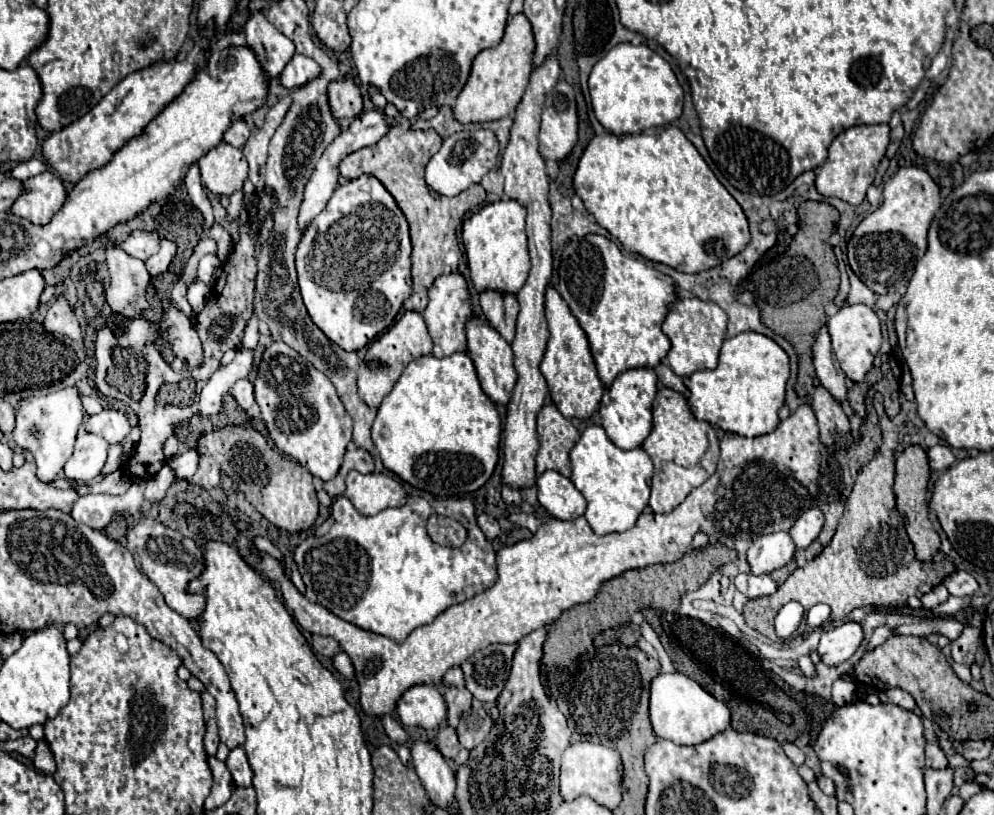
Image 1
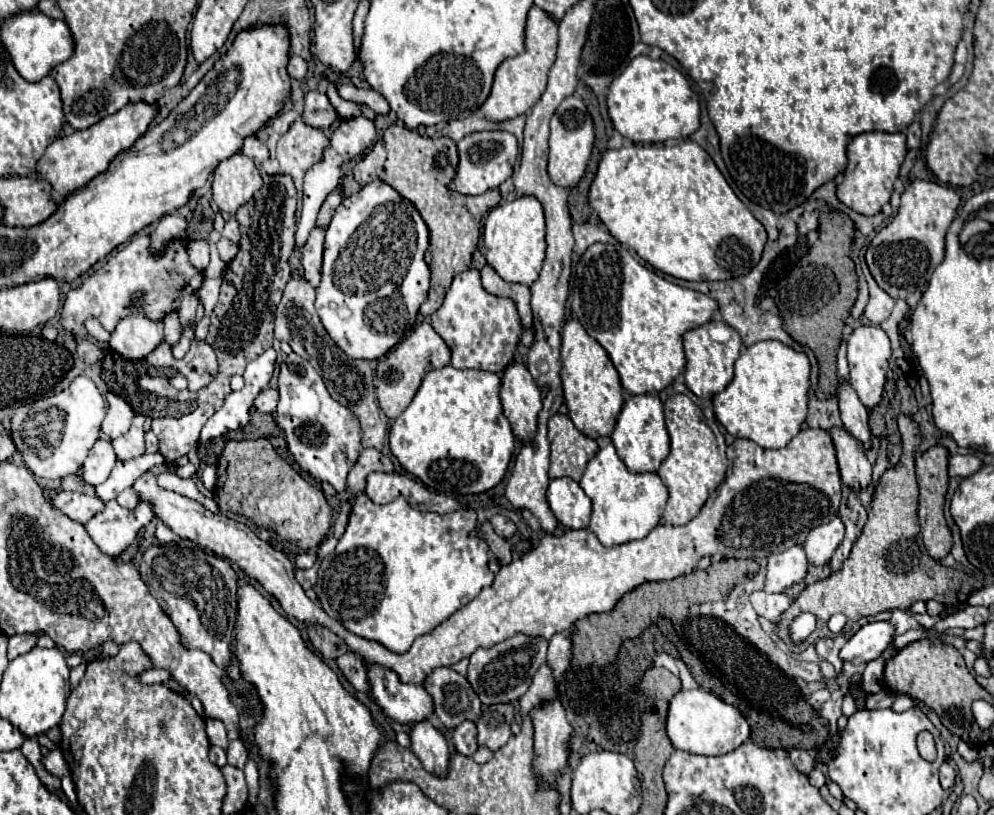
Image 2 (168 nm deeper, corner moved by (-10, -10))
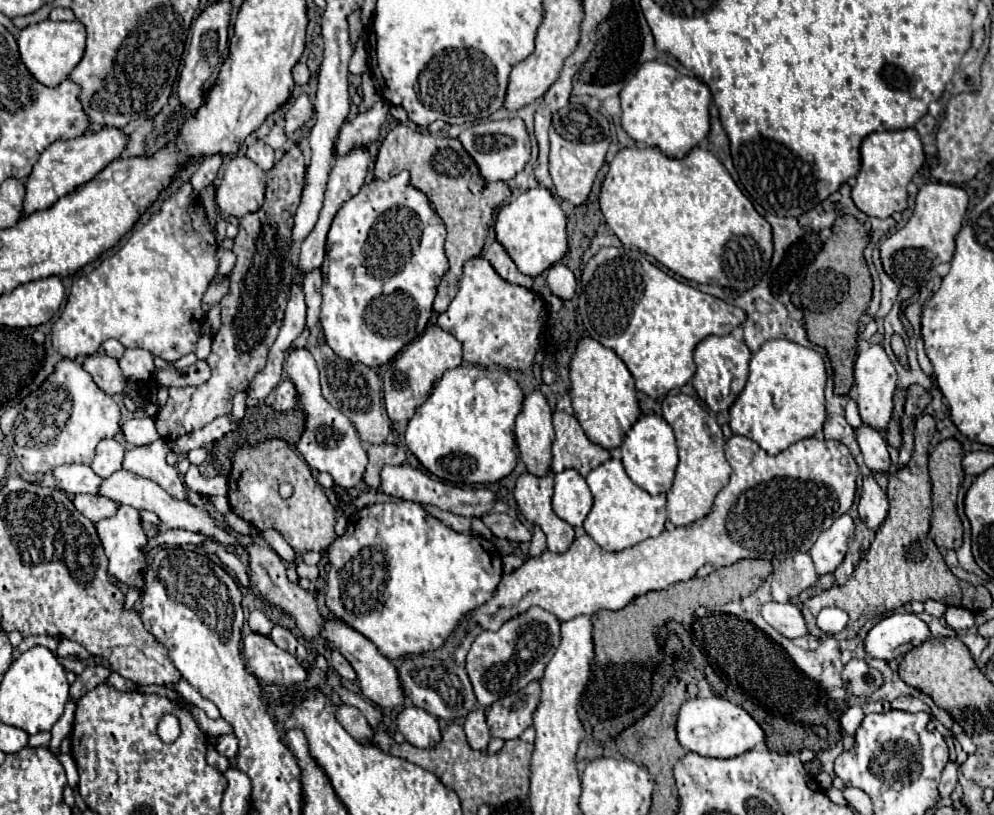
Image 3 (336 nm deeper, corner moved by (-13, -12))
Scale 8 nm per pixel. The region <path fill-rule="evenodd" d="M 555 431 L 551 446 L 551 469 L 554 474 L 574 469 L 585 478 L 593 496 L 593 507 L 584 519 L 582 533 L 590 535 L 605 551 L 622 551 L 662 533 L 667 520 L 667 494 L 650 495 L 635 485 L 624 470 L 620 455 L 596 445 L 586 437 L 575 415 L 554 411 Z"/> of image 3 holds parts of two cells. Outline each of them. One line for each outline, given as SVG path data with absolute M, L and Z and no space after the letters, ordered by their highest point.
M554 411L552 425L555 438L551 446L551 469L554 474L574 469L585 478L592 469L614 455L611 450L596 445L586 437L575 415Z
M620 455L592 469L585 477L593 496L593 507L584 519L582 533L590 535L605 551L622 551L662 533L667 520L667 494L650 495L635 485L624 470Z

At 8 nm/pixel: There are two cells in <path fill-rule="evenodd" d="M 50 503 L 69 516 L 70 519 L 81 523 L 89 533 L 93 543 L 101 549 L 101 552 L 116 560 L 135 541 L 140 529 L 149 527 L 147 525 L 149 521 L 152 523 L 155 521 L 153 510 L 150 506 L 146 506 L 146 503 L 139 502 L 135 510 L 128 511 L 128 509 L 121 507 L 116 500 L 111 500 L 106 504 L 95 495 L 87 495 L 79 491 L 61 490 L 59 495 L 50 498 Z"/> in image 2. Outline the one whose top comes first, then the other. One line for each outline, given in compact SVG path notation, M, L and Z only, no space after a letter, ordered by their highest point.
M62 490L56 497L50 498L50 503L83 526L97 513L101 513L106 505L95 495Z
M111 500L84 527L102 553L118 560L121 553L135 541L140 529L149 527L149 521L153 523L155 518L153 510L146 503L139 502L135 510L128 511L116 500Z

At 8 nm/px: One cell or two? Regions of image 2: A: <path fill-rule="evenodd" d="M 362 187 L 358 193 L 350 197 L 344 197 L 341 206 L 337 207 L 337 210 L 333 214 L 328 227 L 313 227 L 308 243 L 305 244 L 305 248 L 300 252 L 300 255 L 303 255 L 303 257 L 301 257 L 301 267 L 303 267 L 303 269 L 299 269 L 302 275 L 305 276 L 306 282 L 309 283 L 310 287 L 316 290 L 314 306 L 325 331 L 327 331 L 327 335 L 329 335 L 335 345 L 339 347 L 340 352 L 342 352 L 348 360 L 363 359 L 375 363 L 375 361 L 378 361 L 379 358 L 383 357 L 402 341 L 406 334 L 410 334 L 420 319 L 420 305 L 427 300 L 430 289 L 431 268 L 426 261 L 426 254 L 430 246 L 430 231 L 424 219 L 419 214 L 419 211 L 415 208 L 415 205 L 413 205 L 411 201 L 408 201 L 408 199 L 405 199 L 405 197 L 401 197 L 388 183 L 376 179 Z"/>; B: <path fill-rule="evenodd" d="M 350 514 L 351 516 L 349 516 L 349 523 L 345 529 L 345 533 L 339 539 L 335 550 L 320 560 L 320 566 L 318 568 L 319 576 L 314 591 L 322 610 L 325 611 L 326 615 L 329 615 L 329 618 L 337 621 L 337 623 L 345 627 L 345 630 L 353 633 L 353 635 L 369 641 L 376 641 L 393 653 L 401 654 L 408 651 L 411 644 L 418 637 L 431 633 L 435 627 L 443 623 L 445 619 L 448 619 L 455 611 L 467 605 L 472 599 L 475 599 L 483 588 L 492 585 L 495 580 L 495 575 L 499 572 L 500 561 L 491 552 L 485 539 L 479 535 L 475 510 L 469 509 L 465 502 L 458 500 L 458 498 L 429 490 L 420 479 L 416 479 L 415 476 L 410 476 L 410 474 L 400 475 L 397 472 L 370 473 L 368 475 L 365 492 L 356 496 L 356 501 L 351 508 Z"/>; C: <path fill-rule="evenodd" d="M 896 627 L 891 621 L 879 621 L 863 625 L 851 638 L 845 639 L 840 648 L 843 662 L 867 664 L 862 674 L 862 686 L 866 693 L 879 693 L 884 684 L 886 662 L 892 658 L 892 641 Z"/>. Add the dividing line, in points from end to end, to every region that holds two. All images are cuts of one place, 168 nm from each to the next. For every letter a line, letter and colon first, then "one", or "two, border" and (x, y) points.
A: two, border (326, 228), (323, 237), (321, 277), (316, 290)
B: two, border (363, 492), (380, 504), (401, 495), (421, 510), (446, 513), (467, 508)
C: two, border (891, 646), (877, 658), (865, 663)

